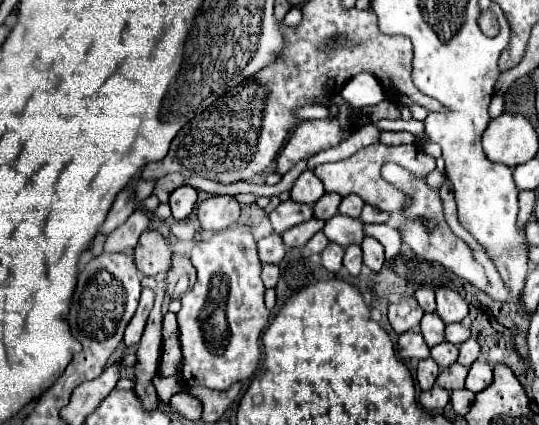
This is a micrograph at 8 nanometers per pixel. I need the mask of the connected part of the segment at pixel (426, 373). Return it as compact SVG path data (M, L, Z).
M426 358L426 360L420 360L418 364L418 372L416 372L416 378L418 378L418 384L422 390L430 390L436 382L436 376L440 374L440 366L432 360L432 358Z

